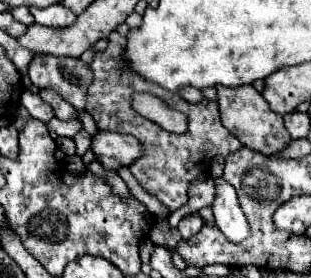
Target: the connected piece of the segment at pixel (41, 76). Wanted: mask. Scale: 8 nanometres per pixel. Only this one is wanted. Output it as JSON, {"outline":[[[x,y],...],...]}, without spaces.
{"outline":[[[41,54],[29,62],[29,78],[37,88],[51,88],[73,108],[83,110],[87,88],[93,82],[93,70],[79,58]]]}

